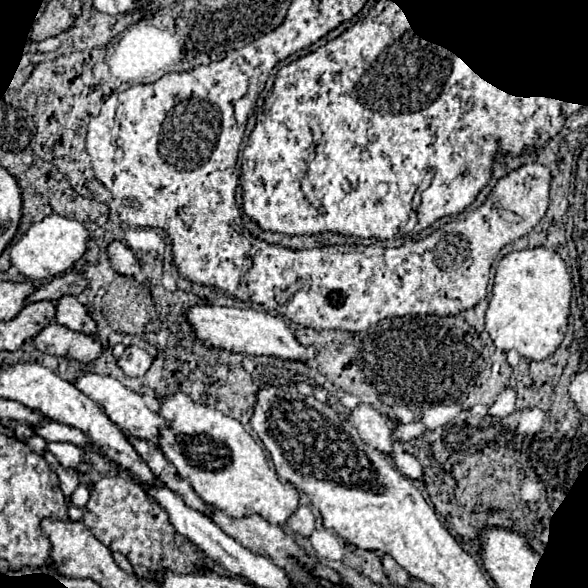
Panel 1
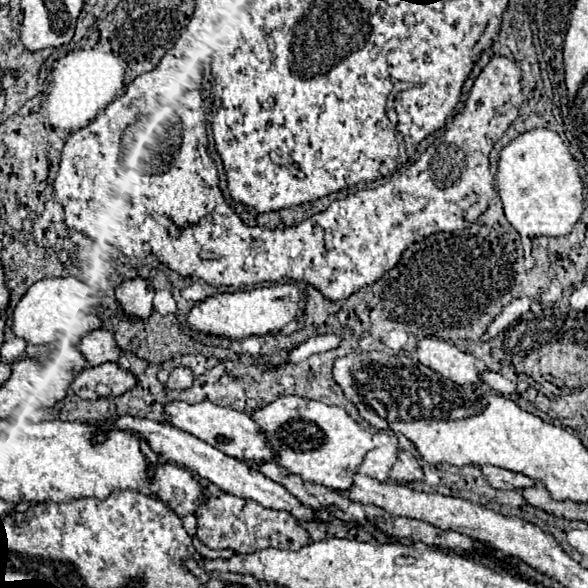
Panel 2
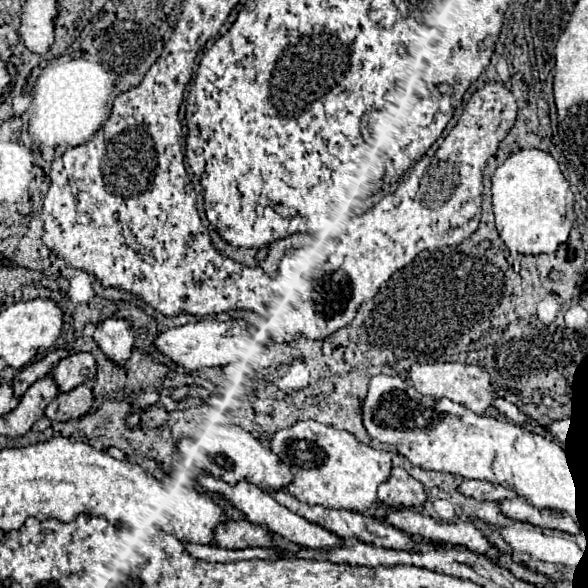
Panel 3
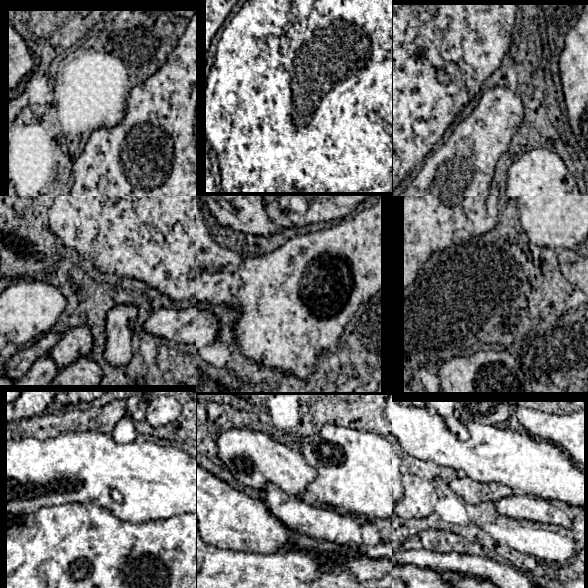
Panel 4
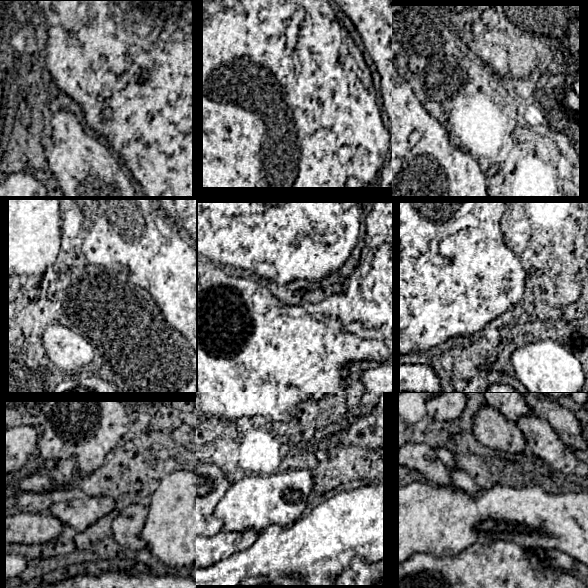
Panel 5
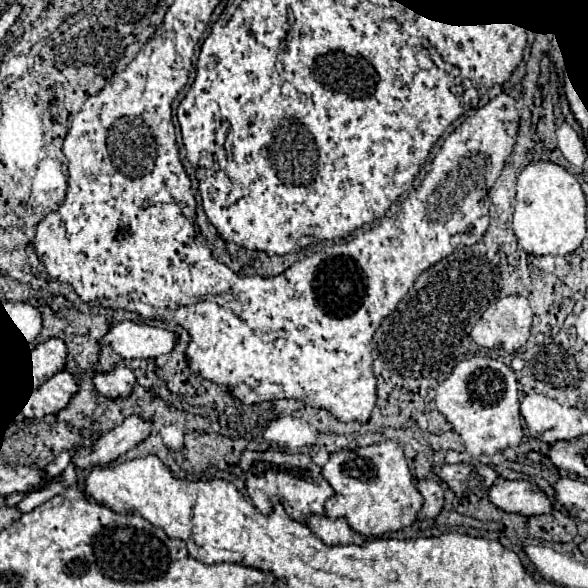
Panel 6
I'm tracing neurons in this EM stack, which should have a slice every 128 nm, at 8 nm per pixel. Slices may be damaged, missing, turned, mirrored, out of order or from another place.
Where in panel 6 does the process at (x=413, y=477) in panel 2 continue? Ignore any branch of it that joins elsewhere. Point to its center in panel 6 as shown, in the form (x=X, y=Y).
(x=433, y=494)

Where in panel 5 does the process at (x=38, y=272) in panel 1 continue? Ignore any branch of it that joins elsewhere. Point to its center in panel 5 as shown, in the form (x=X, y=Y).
(x=545, y=369)

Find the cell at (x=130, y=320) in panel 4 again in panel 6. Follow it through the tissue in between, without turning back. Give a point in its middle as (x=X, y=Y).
(x=119, y=384)

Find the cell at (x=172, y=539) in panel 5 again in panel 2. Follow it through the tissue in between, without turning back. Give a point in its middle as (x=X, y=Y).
(x=319, y=443)

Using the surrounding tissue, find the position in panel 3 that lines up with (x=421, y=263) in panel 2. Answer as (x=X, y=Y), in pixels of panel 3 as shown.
(x=411, y=277)

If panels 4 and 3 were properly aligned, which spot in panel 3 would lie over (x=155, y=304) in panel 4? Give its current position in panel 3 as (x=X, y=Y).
(x=142, y=331)

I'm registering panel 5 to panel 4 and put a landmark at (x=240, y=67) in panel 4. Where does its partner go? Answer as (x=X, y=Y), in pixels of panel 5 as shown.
(x=343, y=94)

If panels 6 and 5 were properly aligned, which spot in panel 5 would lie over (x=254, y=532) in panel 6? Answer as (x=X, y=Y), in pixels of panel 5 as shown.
(x=286, y=560)

